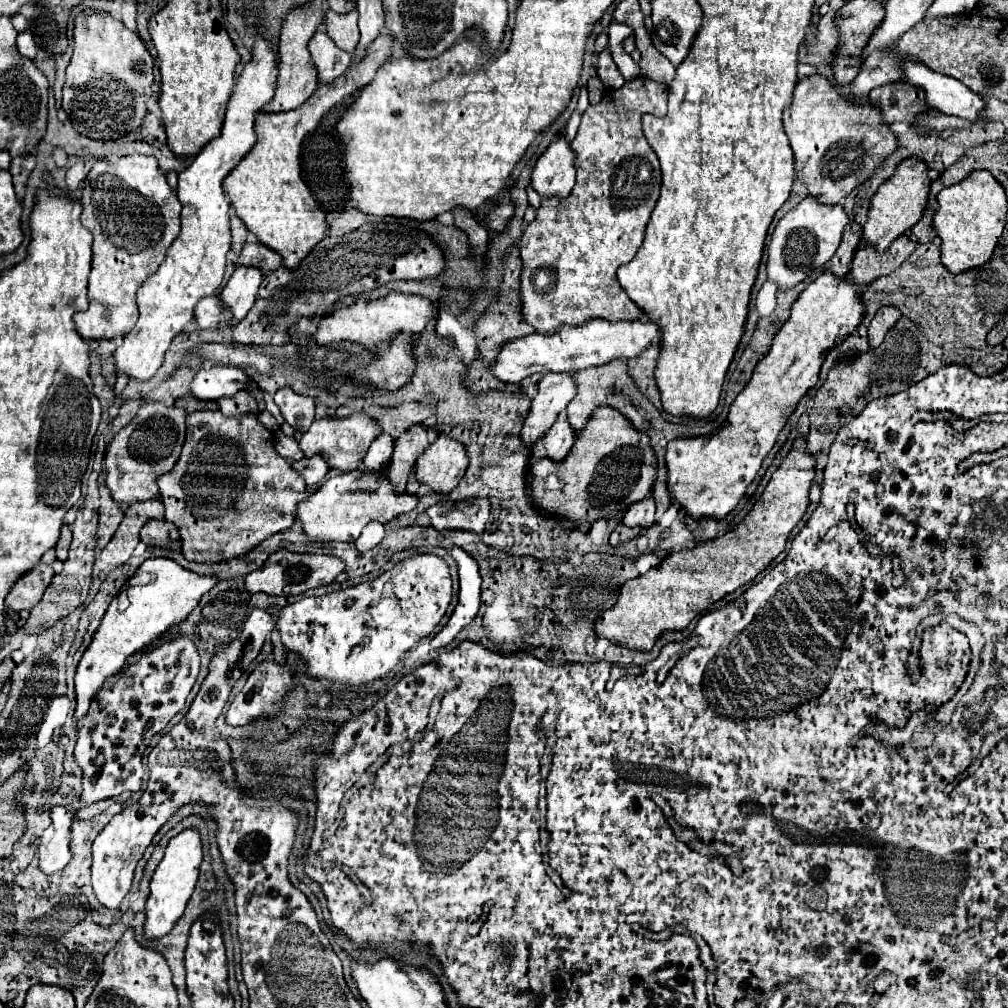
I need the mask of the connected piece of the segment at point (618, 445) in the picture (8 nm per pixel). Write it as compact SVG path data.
M600 408L596 412L600 414L586 426L586 430L580 432L580 436L576 436L576 442L564 462L556 464L550 458L536 458L530 462L530 490L534 504L550 516L570 520L576 524L576 528L584 530L590 528L596 520L620 518L620 508L628 510L632 504L648 498L656 478L656 456L650 446L650 438L638 430L632 430L632 424L612 408Z

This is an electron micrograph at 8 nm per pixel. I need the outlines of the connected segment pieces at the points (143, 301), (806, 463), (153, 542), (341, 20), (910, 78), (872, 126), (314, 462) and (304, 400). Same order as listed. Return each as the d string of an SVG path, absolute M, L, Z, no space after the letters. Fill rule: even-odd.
M258 34L252 46L252 60L246 64L240 78L236 80L236 86L226 104L222 134L216 140L208 142L194 158L194 162L178 176L182 230L176 242L172 242L172 246L168 248L166 260L160 264L156 274L148 276L148 280L138 288L140 318L114 352L118 372L126 372L128 376L138 380L152 378L160 368L164 352L168 350L172 338L180 334L186 324L192 322L192 310L196 302L204 296L216 294L216 290L222 286L226 256L232 242L228 218L230 202L224 194L222 182L256 144L254 120L260 108L274 98L278 62L280 58L274 50L274 44L264 38L264 34Z
M798 438L786 454L768 486L744 520L724 536L702 542L692 550L666 556L646 574L628 580L616 604L596 618L594 632L630 650L652 650L654 642L670 630L684 630L710 604L752 582L784 548L792 528L808 508L808 492L814 480L814 458L806 454L806 438Z
M148 522L148 526L144 526L144 530L140 532L140 540L146 544L146 546L160 546L160 548L166 548L170 544L172 548L172 542L180 542L180 534L178 530L170 524L170 522Z
M328 10L324 24L326 24L326 34L334 40L334 44L352 54L360 40L356 10L348 12L348 14L336 14L336 12Z
M908 62L904 66L904 80L912 86L924 88L928 106L936 108L942 114L960 116L972 122L986 122L986 102L968 90L960 80L938 74L920 66L920 62Z
M812 74L798 80L792 92L792 104L784 110L784 132L794 152L796 170L802 174L808 192L824 204L838 204L856 186L862 186L868 178L874 176L874 170L898 148L898 138L890 130L890 124L884 122L882 110L876 104L858 104L846 100L836 88L836 84L832 84L826 76L820 74Z
M320 456L302 458L298 462L292 462L292 466L296 466L296 470L300 470L300 474L304 474L304 480L308 486L322 482L324 476L330 472L330 466Z
M284 386L274 394L274 402L294 430L306 432L310 428L314 420L314 400L310 396L300 396L292 388Z

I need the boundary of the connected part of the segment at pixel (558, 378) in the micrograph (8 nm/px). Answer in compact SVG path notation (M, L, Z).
M546 374L538 382L538 394L532 396L528 416L520 430L524 446L534 446L546 436L560 412L572 400L572 394L576 394L576 382L572 382L570 374Z

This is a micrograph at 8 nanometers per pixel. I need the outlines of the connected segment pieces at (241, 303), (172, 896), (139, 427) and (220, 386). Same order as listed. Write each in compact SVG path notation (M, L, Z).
M240 266L234 270L234 274L230 276L230 280L218 296L222 308L226 308L232 314L232 318L224 326L236 326L248 314L256 300L262 278L264 276L256 268Z
M194 828L180 832L174 836L166 848L162 862L158 864L152 880L150 880L150 896L146 900L146 920L144 920L144 936L148 940L158 940L166 936L174 924L184 914L184 908L194 892L194 884L198 880L198 868L202 862L202 842Z
M146 402L138 408L132 422L122 428L106 448L106 488L112 500L124 506L158 498L158 476L172 470L180 458L180 450L186 436L184 426L186 412L176 406L166 406L162 402Z
M204 366L192 380L190 392L200 400L220 400L248 390L248 382L250 376L238 366Z

